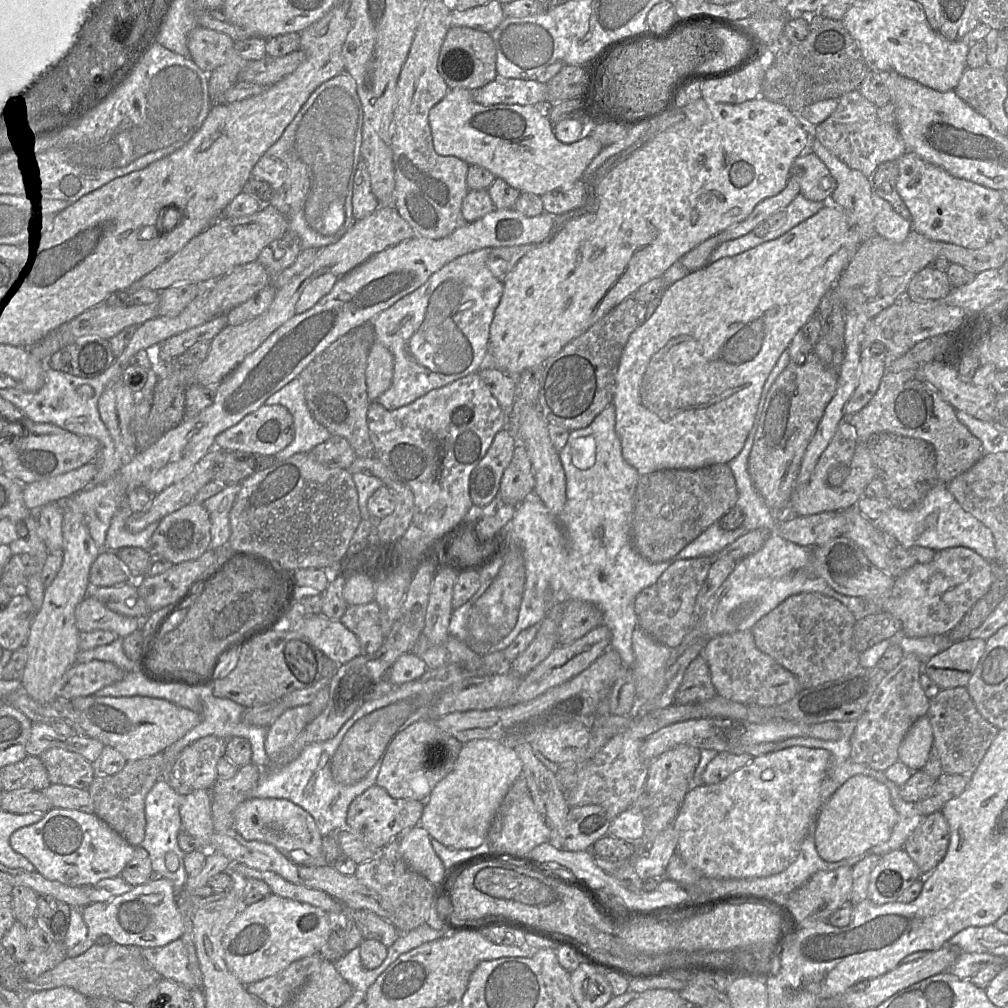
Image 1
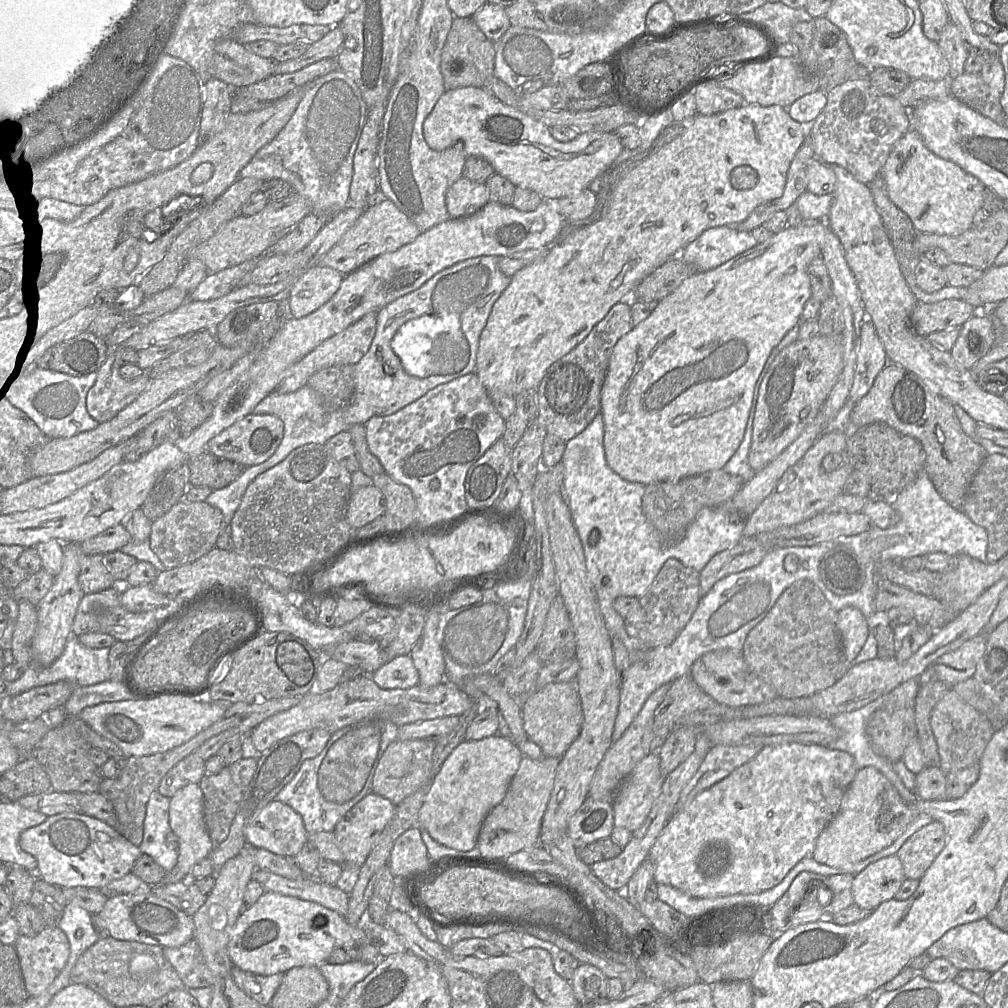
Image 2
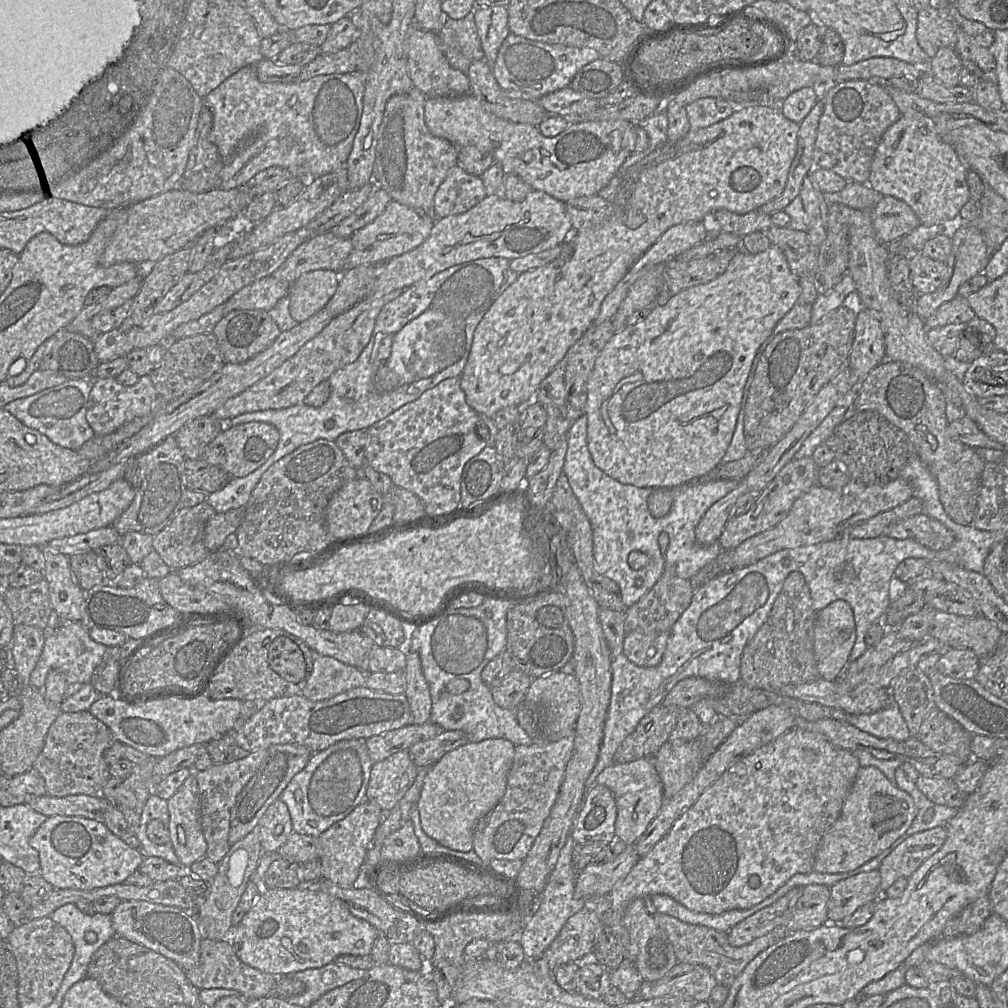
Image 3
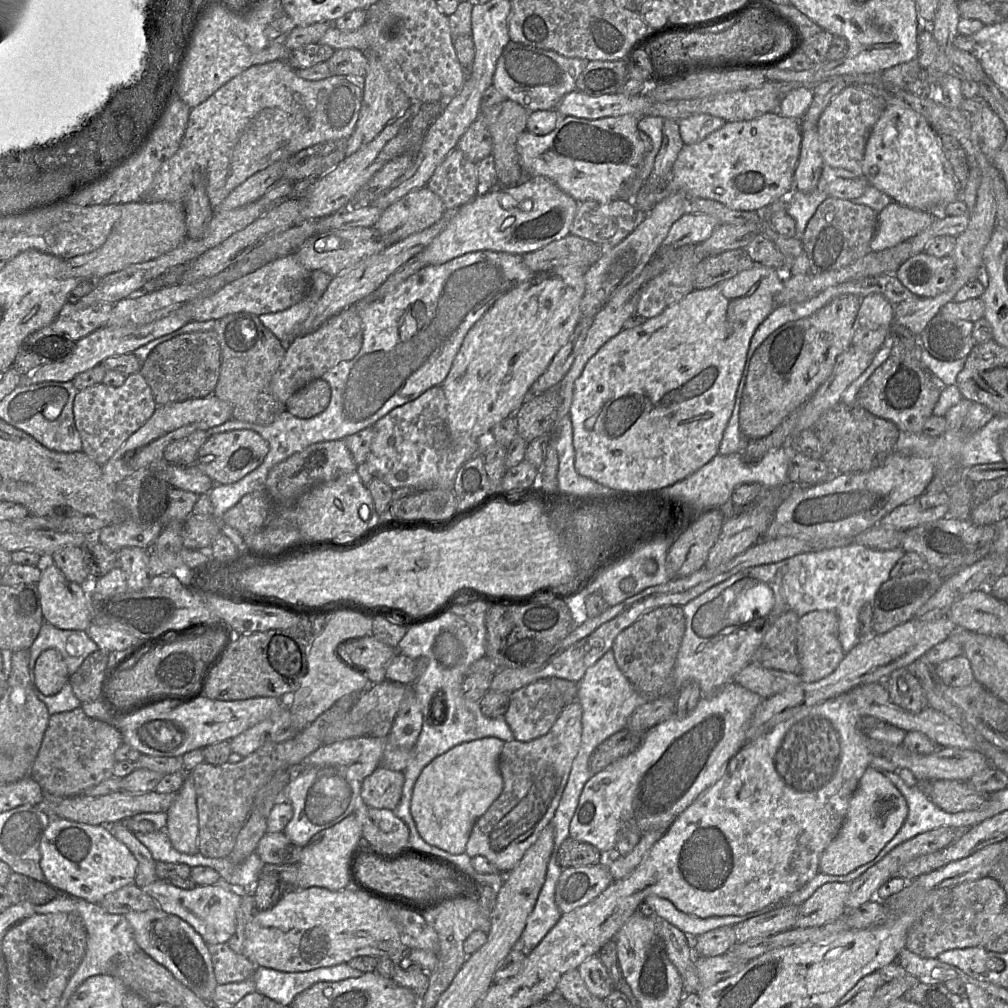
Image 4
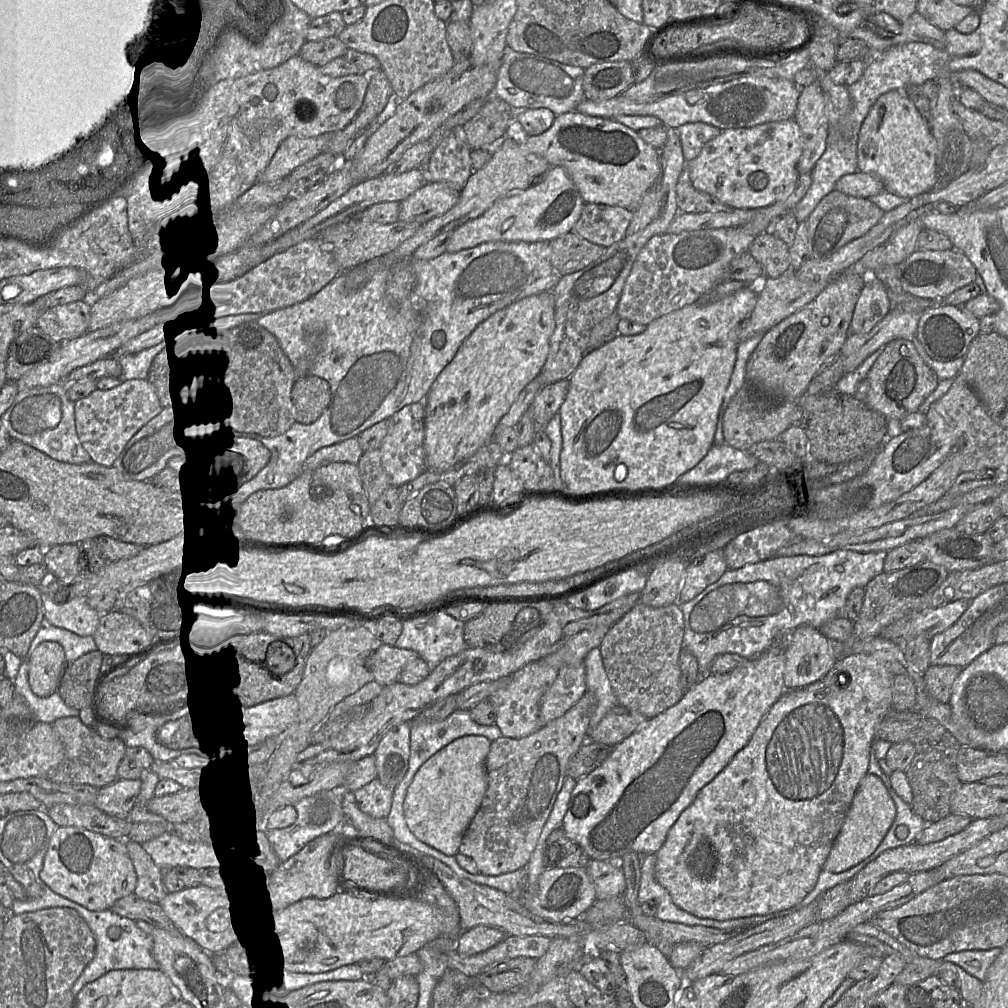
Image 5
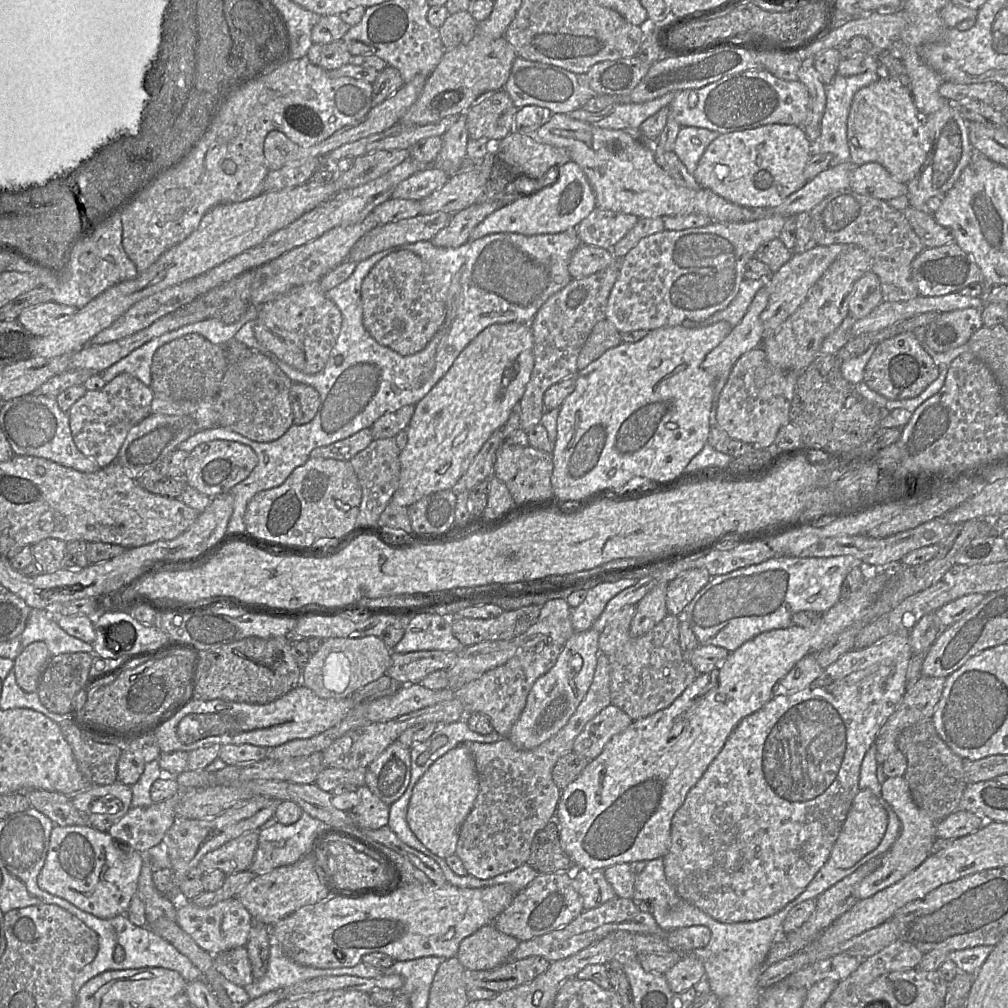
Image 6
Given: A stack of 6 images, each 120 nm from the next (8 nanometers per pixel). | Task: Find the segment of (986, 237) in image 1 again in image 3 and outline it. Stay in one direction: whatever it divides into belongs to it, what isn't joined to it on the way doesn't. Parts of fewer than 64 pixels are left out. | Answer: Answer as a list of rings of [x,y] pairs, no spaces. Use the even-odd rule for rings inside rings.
[[[901,115],[883,134],[873,156],[867,184],[884,196],[893,196],[905,202],[916,214],[922,225],[951,221],[970,200],[966,181],[968,168],[955,149],[923,122]]]

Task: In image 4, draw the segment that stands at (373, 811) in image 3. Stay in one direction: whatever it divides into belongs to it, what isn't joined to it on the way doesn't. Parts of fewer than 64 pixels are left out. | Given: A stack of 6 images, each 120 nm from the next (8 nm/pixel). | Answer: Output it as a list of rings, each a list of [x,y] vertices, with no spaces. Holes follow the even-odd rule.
[[[351,813],[332,827],[315,834],[308,844],[302,847],[298,865],[298,876],[295,888],[322,887],[331,891],[350,887],[350,865],[356,851],[365,845],[362,841],[362,827],[359,819]]]

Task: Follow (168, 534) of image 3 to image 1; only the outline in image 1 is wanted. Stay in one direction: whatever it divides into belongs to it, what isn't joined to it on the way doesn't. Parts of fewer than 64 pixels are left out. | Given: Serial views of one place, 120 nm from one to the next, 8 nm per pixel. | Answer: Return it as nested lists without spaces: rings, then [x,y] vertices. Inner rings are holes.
[[[192,502],[159,521],[159,525],[151,537],[151,555],[163,556],[173,564],[199,558],[210,548],[211,520],[202,504]]]

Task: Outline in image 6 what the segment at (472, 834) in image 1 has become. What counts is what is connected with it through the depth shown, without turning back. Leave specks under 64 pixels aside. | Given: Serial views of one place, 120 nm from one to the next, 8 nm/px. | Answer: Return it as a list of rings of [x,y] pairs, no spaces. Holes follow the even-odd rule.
[[[458,745],[435,761],[416,783],[408,806],[408,825],[425,847],[446,859],[456,852],[460,829],[478,793],[474,757],[468,747]]]

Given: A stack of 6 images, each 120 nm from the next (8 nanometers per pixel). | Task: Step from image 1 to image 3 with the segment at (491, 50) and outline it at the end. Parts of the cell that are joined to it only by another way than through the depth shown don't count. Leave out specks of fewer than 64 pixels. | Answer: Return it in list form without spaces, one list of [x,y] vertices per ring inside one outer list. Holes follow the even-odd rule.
[[[474,13],[460,19],[447,18],[438,32],[439,47],[449,64],[467,75],[472,62],[485,59]]]

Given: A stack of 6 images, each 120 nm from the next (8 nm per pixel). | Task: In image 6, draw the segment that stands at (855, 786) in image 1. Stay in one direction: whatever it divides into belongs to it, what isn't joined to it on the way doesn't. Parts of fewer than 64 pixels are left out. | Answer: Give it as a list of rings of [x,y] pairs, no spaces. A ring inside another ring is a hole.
[[[870,789],[859,790],[853,799],[838,838],[832,848],[830,858],[837,868],[846,869],[855,865],[880,844],[888,823],[886,810]]]

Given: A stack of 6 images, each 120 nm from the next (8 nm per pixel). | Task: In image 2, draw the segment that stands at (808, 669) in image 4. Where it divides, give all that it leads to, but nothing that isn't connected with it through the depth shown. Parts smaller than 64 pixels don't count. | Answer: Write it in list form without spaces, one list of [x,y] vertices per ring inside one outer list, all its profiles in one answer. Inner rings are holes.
[[[845,607],[838,611],[837,628],[846,659],[853,662],[869,636],[867,620],[855,607]]]

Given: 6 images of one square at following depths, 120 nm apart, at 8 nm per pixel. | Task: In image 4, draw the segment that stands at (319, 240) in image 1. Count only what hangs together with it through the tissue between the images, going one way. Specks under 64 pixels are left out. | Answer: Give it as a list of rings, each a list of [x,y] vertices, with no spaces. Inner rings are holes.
[[[283,59],[249,67],[191,109],[178,150],[157,171],[141,202],[166,201],[178,204],[184,210],[185,199],[192,187],[197,183],[203,183],[211,207],[219,208],[236,187],[273,162],[289,158],[321,142],[349,138],[359,118],[364,82],[365,76],[346,74],[307,80],[299,77]]]

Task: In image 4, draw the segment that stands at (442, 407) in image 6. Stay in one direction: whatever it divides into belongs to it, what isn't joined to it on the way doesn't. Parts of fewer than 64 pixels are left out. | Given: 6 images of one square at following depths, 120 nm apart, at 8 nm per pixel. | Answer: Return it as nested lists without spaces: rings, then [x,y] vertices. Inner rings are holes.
[[[567,265],[535,273],[533,278],[501,297],[470,329],[441,384],[447,401],[450,435],[470,435],[484,441],[490,437],[495,425],[521,408],[533,383],[547,370],[581,319],[580,304],[585,293],[584,275],[587,269]]]

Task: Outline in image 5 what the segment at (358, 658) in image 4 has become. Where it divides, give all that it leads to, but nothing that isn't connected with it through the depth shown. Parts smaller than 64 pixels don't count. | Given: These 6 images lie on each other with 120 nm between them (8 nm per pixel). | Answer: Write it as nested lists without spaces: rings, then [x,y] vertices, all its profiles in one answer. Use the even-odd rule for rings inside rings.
[[[381,644],[366,659],[365,665],[376,682],[388,686],[398,681],[403,668],[418,657],[419,653],[414,650]]]

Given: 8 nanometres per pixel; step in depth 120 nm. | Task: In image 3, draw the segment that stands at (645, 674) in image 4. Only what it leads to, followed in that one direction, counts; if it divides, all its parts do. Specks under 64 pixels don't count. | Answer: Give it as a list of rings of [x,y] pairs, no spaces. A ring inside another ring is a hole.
[[[627,632],[623,643],[623,654],[640,667],[655,667],[665,652],[670,632]]]

